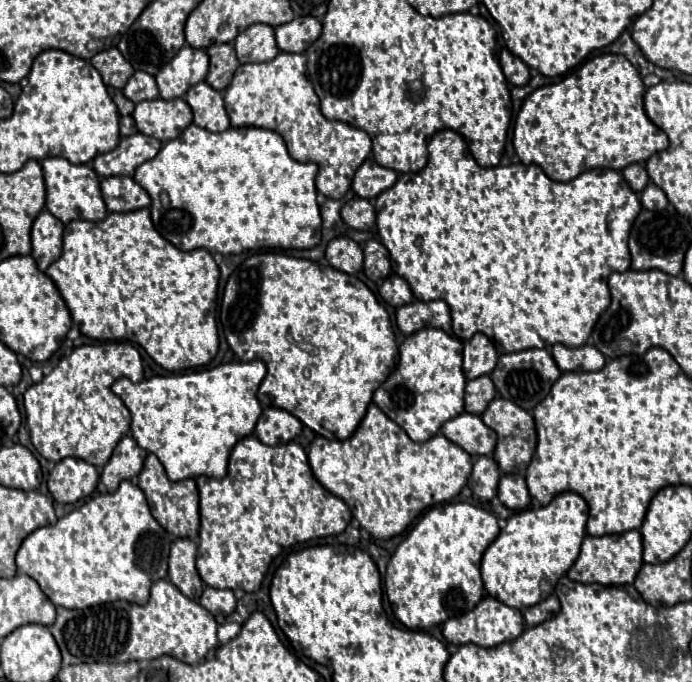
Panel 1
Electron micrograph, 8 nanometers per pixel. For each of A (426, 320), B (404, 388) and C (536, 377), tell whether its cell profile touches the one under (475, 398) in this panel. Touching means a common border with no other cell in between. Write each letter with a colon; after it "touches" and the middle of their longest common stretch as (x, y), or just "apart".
A: apart
B: touches (464, 396)
C: touches (493, 384)

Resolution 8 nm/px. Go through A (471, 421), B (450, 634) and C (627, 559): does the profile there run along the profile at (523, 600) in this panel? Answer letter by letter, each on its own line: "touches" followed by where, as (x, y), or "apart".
A: apart
B: touches (503, 602)
C: touches (577, 555)

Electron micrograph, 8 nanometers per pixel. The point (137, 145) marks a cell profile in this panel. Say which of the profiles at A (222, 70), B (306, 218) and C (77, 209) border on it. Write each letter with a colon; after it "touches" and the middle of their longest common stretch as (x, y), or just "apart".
A: apart
B: touches (147, 160)
C: touches (94, 170)

